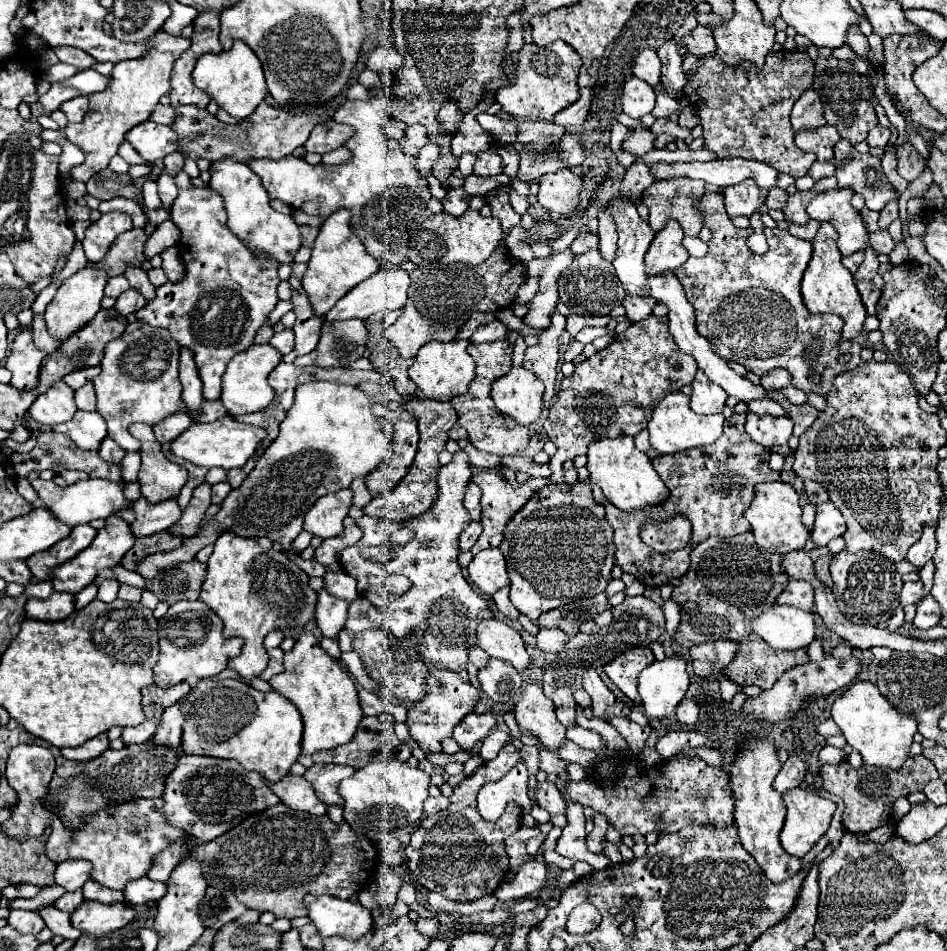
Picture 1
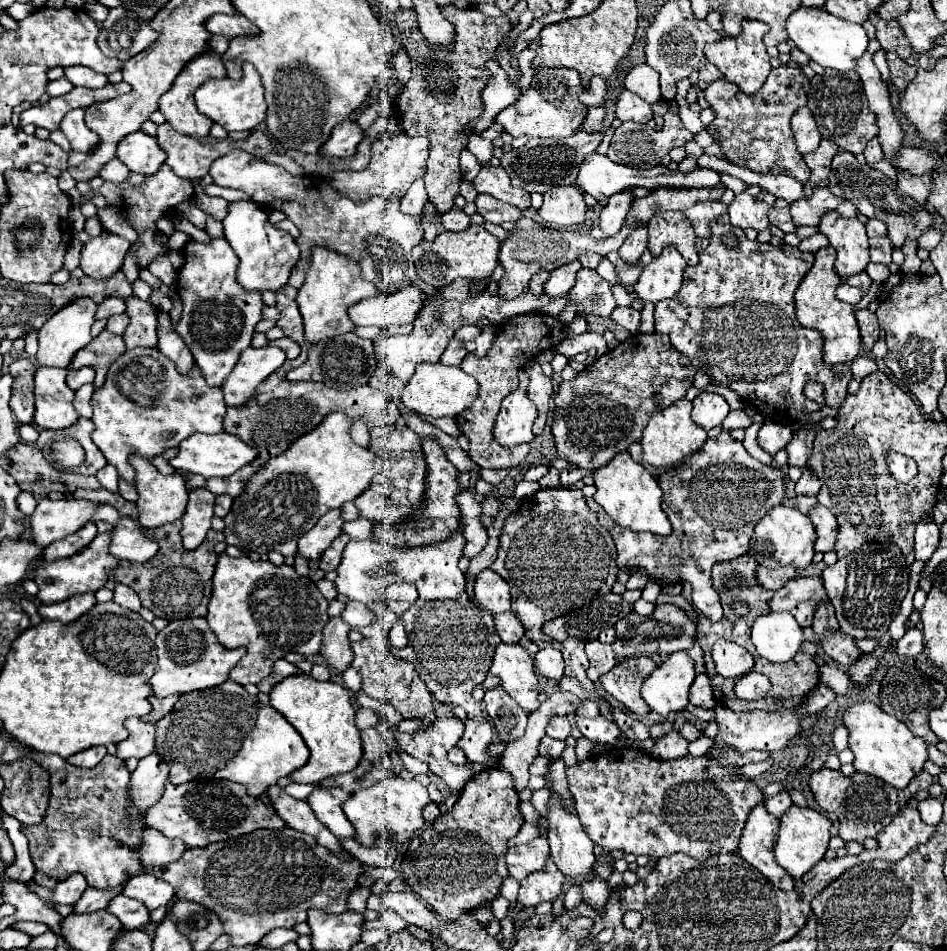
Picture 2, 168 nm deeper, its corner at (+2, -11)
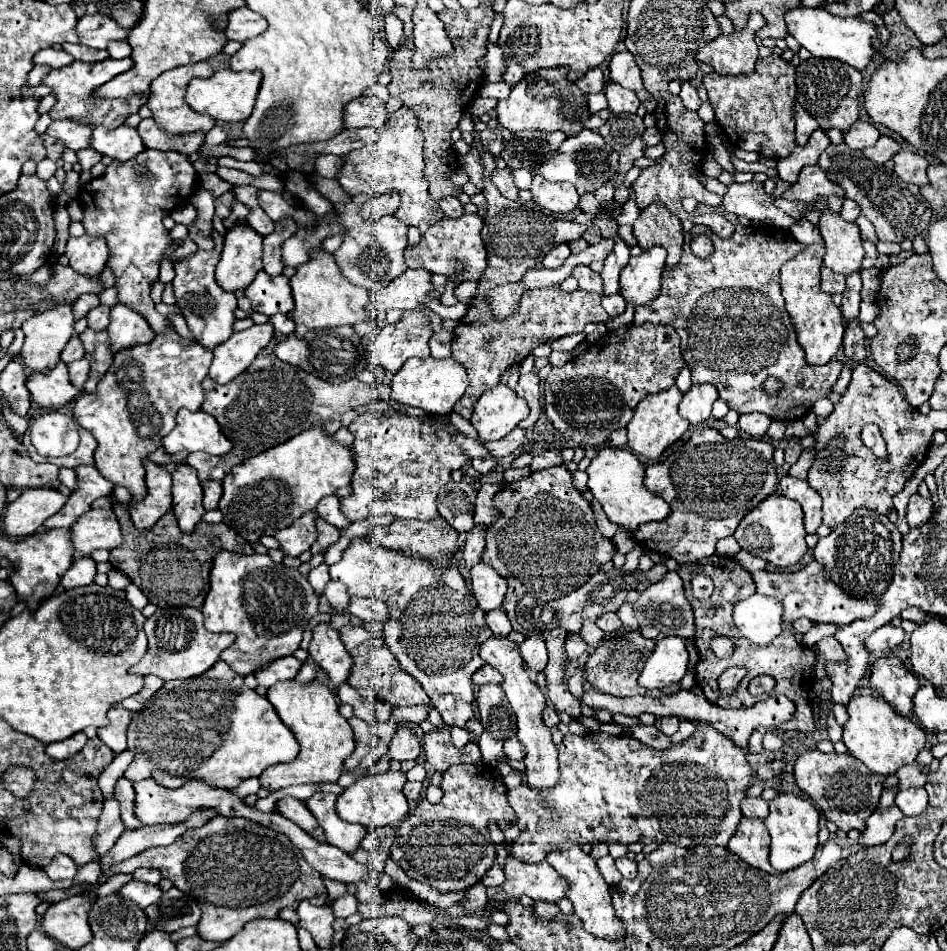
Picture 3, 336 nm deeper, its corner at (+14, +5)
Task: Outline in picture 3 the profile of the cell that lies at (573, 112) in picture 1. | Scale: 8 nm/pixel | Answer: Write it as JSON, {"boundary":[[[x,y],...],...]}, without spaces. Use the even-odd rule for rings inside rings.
{"boundary":[[[600,92],[600,94],[586,94],[586,100],[588,100],[588,110],[594,114],[594,112],[600,112],[602,108],[606,108],[606,96]]]}

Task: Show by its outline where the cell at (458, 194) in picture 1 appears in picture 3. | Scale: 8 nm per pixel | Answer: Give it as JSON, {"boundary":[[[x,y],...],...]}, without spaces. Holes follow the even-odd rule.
{"boundary":[[[454,196],[442,198],[442,200],[440,200],[440,208],[442,208],[442,212],[444,212],[446,218],[458,218],[458,216],[464,214],[464,208],[462,208],[460,200],[454,198]]]}

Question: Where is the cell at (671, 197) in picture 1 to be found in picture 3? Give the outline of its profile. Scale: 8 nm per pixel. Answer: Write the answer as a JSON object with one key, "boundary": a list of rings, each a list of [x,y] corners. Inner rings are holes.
{"boundary":[[[664,204],[646,206],[634,222],[632,230],[640,248],[648,250],[650,246],[660,244],[668,250],[666,268],[674,268],[678,264],[684,246],[682,222],[678,218],[672,218],[670,210]]]}

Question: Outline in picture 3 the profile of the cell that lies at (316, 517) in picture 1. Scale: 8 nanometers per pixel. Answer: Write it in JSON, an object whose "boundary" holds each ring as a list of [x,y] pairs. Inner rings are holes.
{"boundary":[[[306,512],[306,516],[300,516],[290,528],[284,528],[276,534],[276,540],[280,542],[280,548],[288,556],[300,556],[302,552],[310,550],[310,546],[316,540],[316,512]]]}

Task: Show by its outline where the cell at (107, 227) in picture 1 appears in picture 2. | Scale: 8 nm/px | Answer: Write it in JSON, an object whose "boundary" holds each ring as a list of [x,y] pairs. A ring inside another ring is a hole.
{"boundary":[[[104,230],[100,236],[88,240],[82,246],[80,268],[90,278],[106,280],[122,268],[128,248],[130,248],[130,242],[126,238],[120,238]]]}

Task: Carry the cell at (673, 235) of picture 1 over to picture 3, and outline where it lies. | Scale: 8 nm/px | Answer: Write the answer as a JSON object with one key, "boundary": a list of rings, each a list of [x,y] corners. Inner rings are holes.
{"boundary":[[[652,246],[648,250],[644,250],[640,256],[634,256],[620,274],[622,296],[626,298],[626,302],[640,306],[640,304],[646,304],[652,298],[656,298],[660,294],[660,274],[662,274],[664,266],[666,266],[666,250],[662,246]]]}

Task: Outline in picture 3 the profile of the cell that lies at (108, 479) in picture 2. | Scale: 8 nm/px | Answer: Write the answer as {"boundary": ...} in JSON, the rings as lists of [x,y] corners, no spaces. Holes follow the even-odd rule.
{"boundary":[[[94,464],[78,466],[76,474],[76,490],[70,494],[64,508],[56,512],[56,516],[50,516],[50,520],[46,520],[44,528],[68,528],[70,524],[76,524],[78,518],[90,510],[90,504],[96,498],[108,496],[112,492],[114,484],[110,484],[110,480],[106,480],[102,474],[98,474],[98,468]]]}

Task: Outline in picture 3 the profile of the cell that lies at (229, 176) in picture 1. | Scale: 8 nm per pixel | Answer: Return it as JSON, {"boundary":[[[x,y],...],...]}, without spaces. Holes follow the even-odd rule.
{"boundary":[[[236,222],[226,228],[222,256],[216,266],[216,280],[224,290],[246,288],[254,274],[262,270],[262,240],[264,236],[248,222]]]}

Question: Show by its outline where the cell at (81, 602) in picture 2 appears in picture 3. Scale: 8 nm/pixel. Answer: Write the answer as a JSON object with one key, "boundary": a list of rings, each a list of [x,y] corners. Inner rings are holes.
{"boundary":[[[76,558],[74,564],[70,566],[70,570],[62,576],[60,588],[62,590],[72,590],[72,588],[92,584],[94,576],[96,576],[96,562],[90,560],[90,558]]]}

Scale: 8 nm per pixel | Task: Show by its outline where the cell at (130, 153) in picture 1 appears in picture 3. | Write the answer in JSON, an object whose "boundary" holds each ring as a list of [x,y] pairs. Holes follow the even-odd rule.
{"boundary":[[[92,148],[80,150],[80,152],[76,152],[76,156],[78,156],[78,160],[80,160],[82,170],[90,170],[96,162],[100,162],[100,160],[102,160],[102,154],[100,154],[100,152],[94,152]]]}

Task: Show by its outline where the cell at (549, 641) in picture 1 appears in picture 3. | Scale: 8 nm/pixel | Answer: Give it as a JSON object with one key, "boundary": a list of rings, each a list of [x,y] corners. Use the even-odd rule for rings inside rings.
{"boundary":[[[540,634],[536,636],[528,636],[522,644],[520,644],[520,654],[526,662],[526,666],[530,670],[542,672],[548,664],[548,648],[544,644],[544,638]]]}

